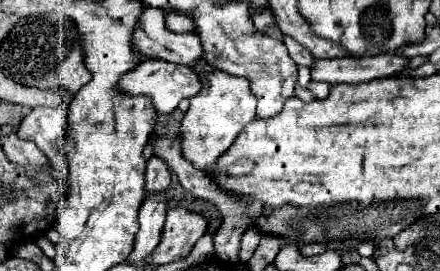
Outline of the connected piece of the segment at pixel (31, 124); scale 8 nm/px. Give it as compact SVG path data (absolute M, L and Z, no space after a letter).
M60 103L58 107L34 107L18 127L18 137L34 141L40 151L56 165L56 171L66 185L66 161L56 151L56 143L66 129L66 109L68 103Z

